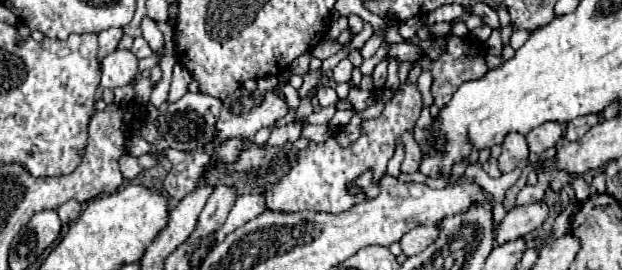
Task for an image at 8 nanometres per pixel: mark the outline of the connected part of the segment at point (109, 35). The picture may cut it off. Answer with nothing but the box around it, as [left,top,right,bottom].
[98,28,124,64]

